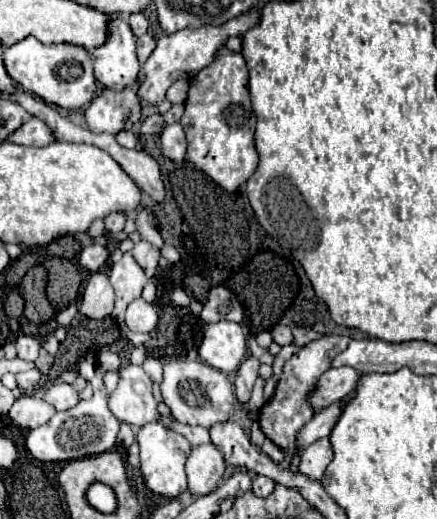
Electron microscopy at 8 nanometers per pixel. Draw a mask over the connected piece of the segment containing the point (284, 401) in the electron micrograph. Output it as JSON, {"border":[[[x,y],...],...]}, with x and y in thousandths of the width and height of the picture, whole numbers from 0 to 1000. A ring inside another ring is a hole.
{"border":[[[737,647],[728,655],[714,655],[709,663],[691,667],[654,701],[650,701],[650,717],[645,728],[632,744],[627,763],[600,782],[595,790],[595,825],[609,836],[609,844],[618,844],[636,863],[664,863],[668,871],[677,871],[673,852],[677,852],[677,832],[682,825],[691,825],[691,817],[700,817],[700,809],[714,805],[714,790],[700,782],[700,763],[705,755],[719,748],[719,740],[728,736],[728,728],[755,709],[755,694],[773,682],[787,678],[801,663],[796,647]]]}

